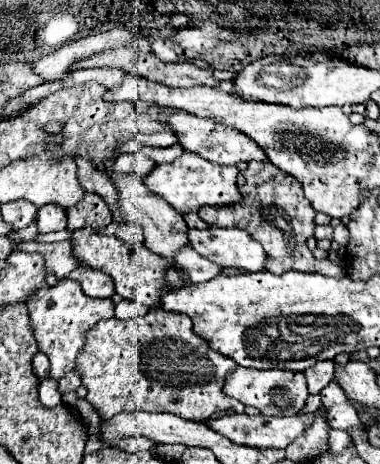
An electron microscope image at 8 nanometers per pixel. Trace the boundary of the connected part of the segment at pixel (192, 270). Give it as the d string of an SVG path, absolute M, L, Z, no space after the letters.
M188 244L186 248L182 248L182 252L178 252L178 256L174 256L172 264L178 266L190 282L208 282L222 270L222 266L198 256L198 252L194 252L194 248L190 248Z

